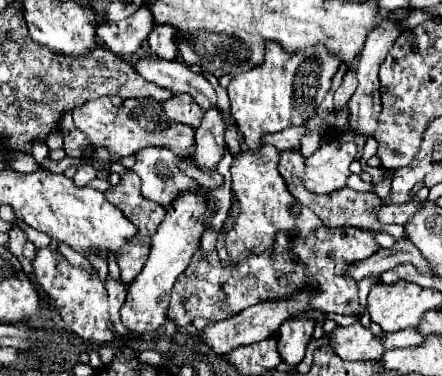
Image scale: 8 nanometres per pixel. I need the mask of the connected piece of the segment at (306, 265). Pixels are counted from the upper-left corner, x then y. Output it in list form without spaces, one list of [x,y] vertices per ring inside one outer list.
[[[322,227],[318,229],[318,233],[314,237],[308,237],[306,241],[298,241],[298,257],[300,261],[290,261],[290,257],[286,257],[286,245],[288,245],[288,237],[286,233],[278,233],[278,249],[270,249],[270,253],[262,253],[262,257],[250,257],[250,261],[242,261],[242,265],[238,267],[224,267],[214,253],[210,255],[202,255],[202,249],[198,249],[194,261],[188,265],[188,269],[178,277],[174,289],[172,289],[172,301],[170,301],[170,309],[168,309],[168,317],[178,325],[178,327],[188,327],[196,317],[204,317],[208,321],[222,321],[224,317],[232,317],[234,313],[250,307],[256,303],[256,297],[260,301],[266,299],[278,299],[278,297],[286,297],[290,293],[294,293],[298,287],[302,287],[304,283],[308,283],[310,279],[314,279],[318,285],[318,293],[312,297],[312,309],[324,311],[324,313],[338,313],[338,315],[358,315],[358,285],[352,277],[346,277],[344,271],[338,271],[338,263],[350,263],[352,259],[366,259],[370,257],[370,253],[376,253],[380,249],[380,245],[376,243],[374,235],[370,231],[360,231],[360,229],[330,229],[330,227]]]

